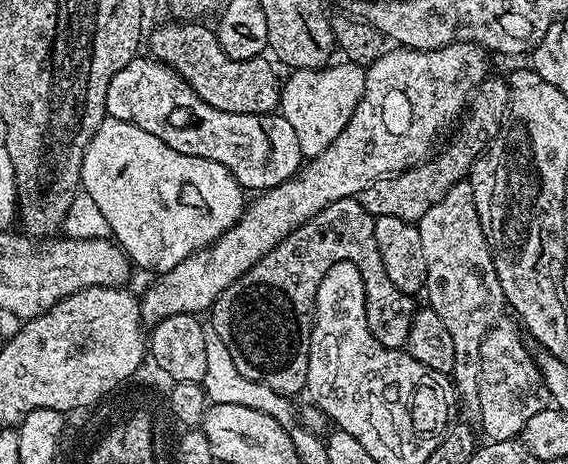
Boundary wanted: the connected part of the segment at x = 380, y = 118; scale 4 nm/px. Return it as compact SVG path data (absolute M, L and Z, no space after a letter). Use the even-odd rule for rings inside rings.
M460 41L457 45L447 45L441 49L410 49L407 47L392 47L385 51L379 59L372 65L367 66L365 75L365 91L361 97L361 101L357 105L349 123L340 135L319 156L311 158L296 174L295 178L290 181L283 181L281 185L275 185L272 189L265 189L259 195L247 202L244 206L244 214L234 223L234 227L230 227L213 245L209 245L206 249L199 249L197 253L191 253L186 259L182 259L182 263L178 263L178 267L174 267L170 271L159 274L155 278L156 281L148 290L145 291L144 297L139 298L140 303L140 319L145 326L151 327L157 325L162 319L170 319L170 315L182 315L183 313L195 313L197 315L211 310L212 304L216 302L222 295L222 291L226 291L226 287L230 287L239 279L246 271L250 271L250 267L254 267L254 263L258 263L267 255L271 249L278 247L278 243L282 243L291 233L300 225L305 225L314 215L318 215L318 211L322 211L326 207L330 207L330 203L334 203L338 199L346 199L347 197L359 198L360 192L366 187L370 187L380 177L391 177L395 174L402 173L406 169L411 169L431 158L434 150L437 148L436 140L459 119L464 113L464 108L468 105L468 100L472 97L472 92L479 87L484 81L484 76L488 73L488 57L484 46L477 45L474 41Z

